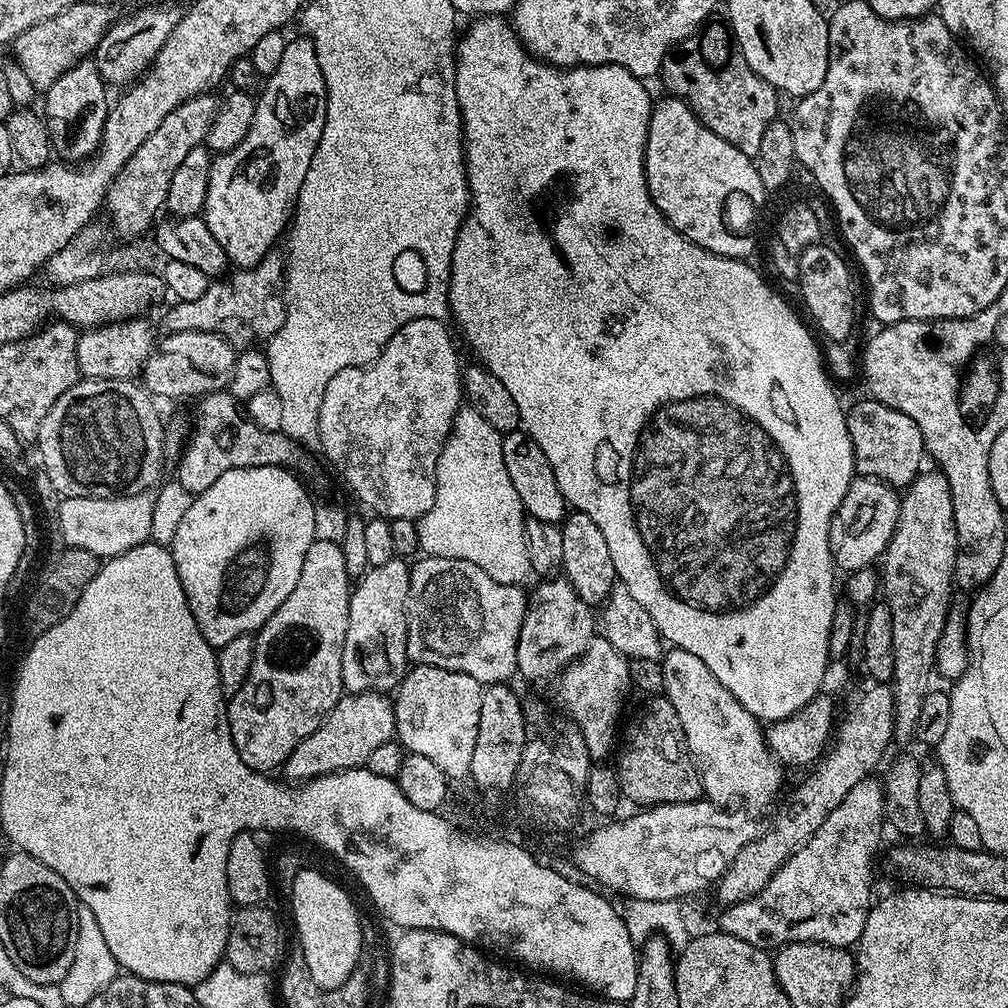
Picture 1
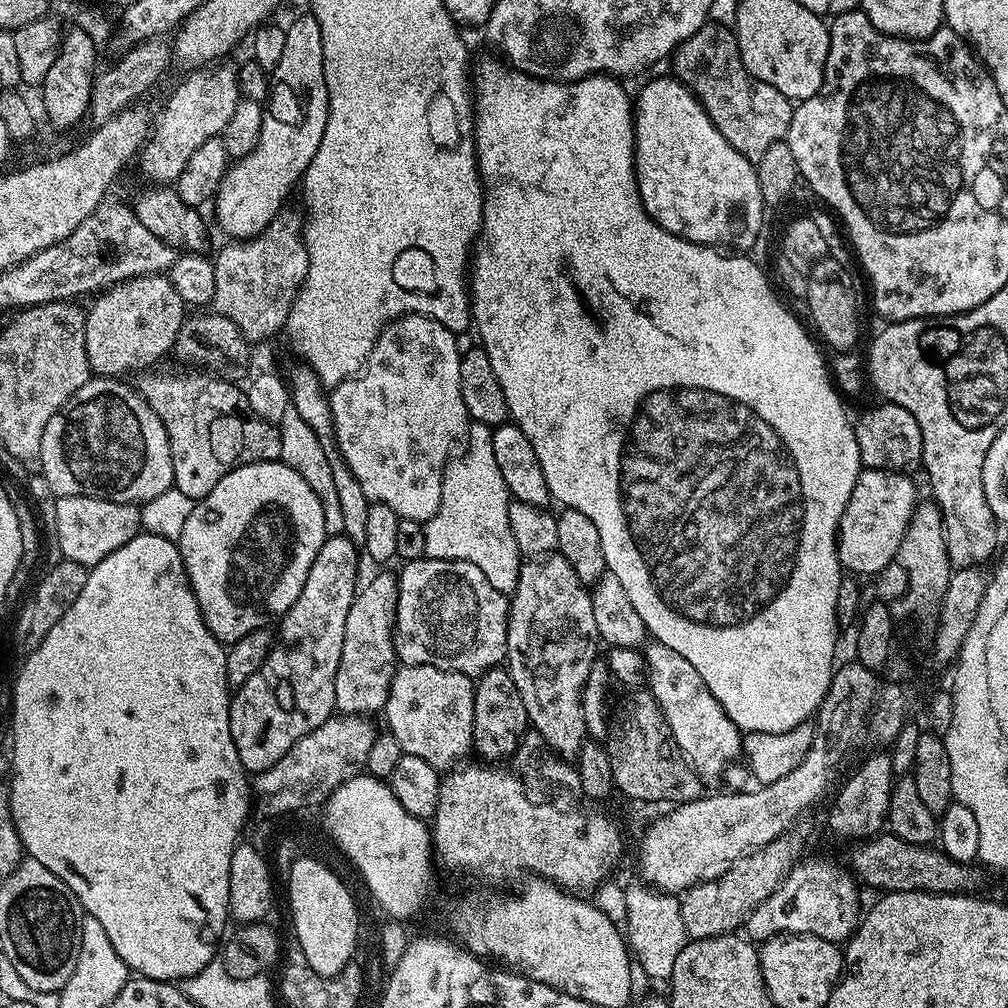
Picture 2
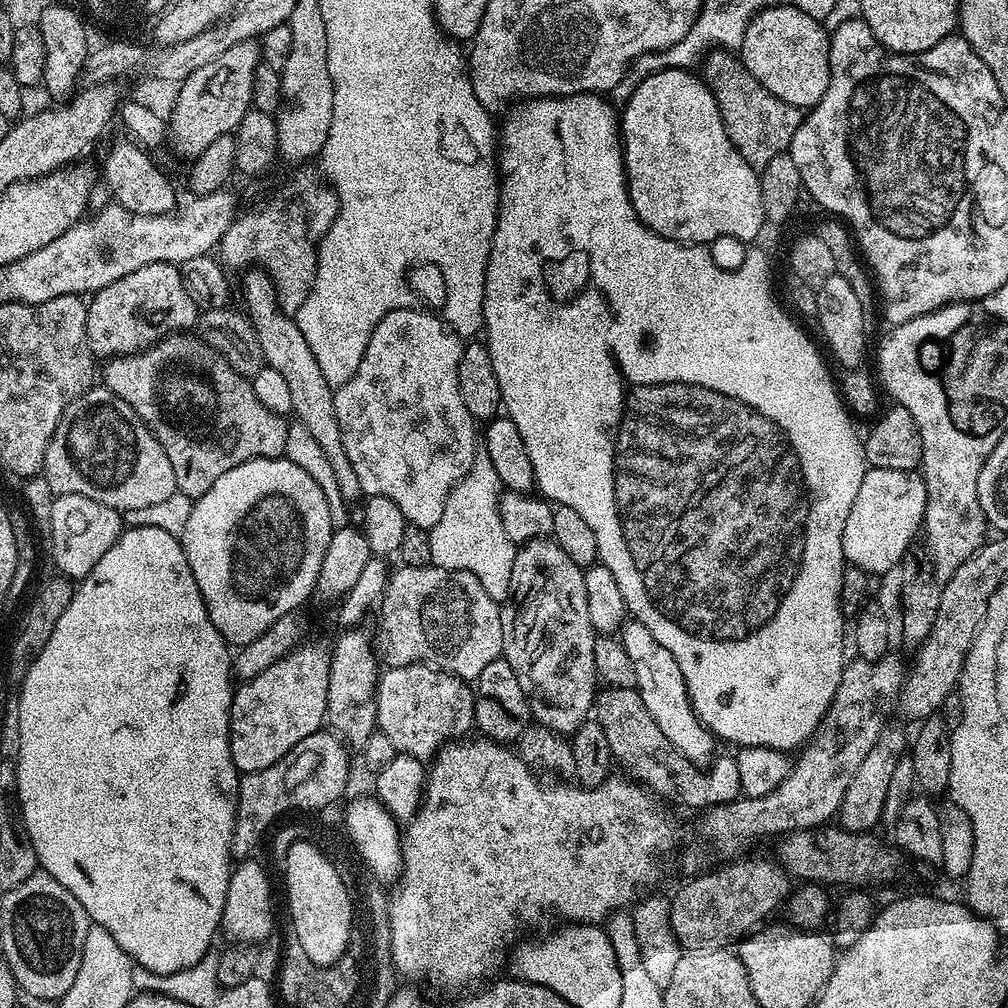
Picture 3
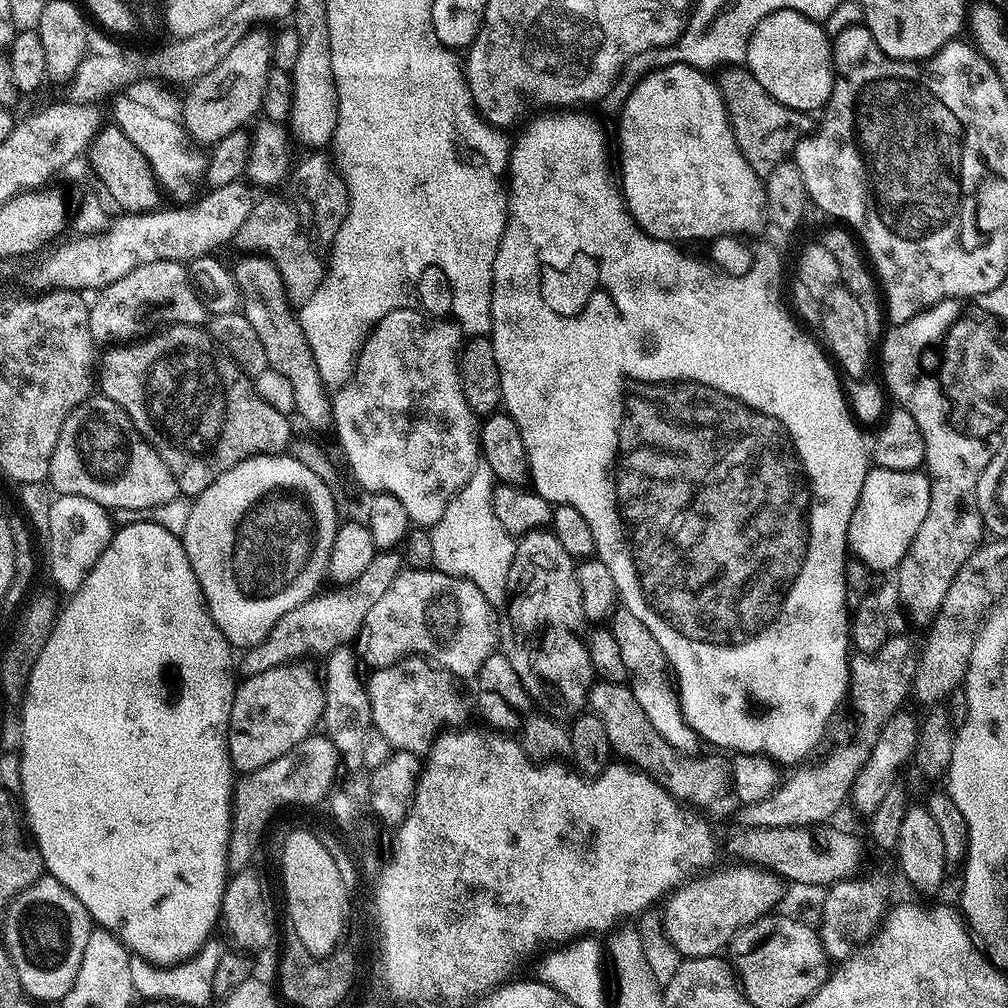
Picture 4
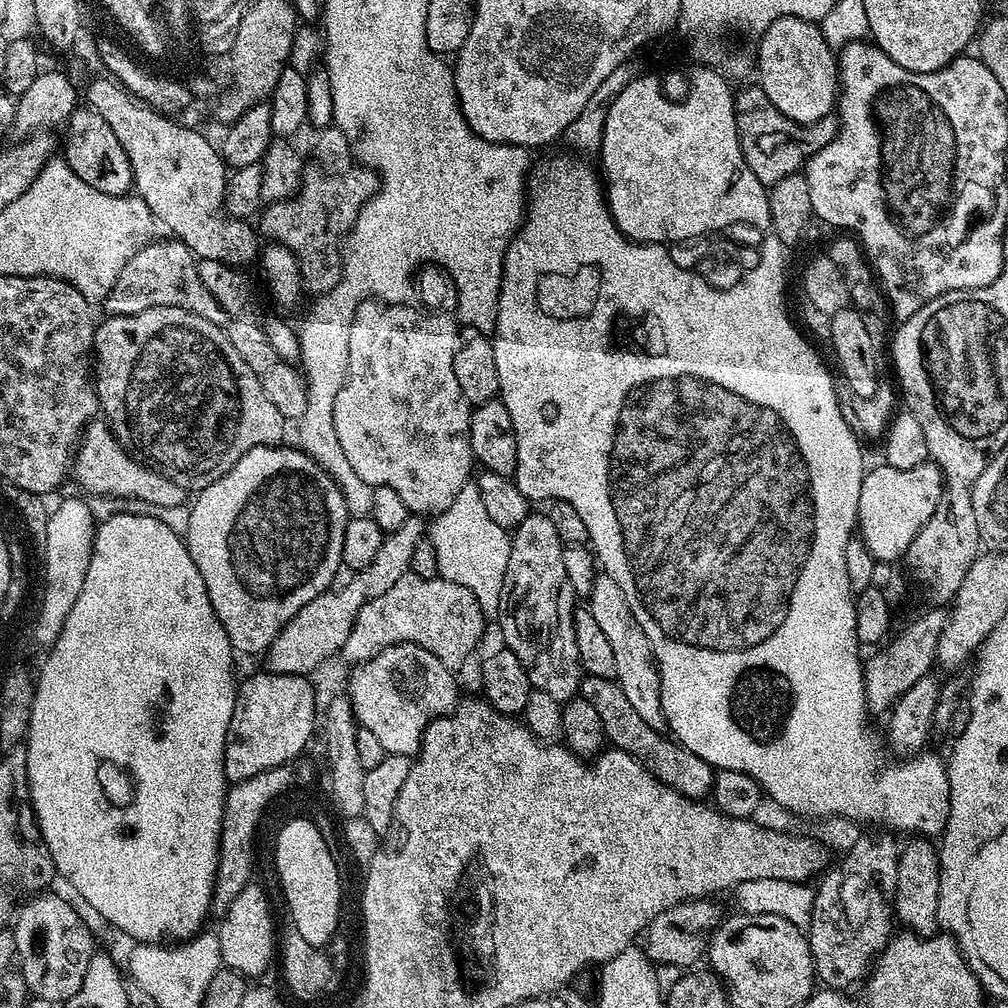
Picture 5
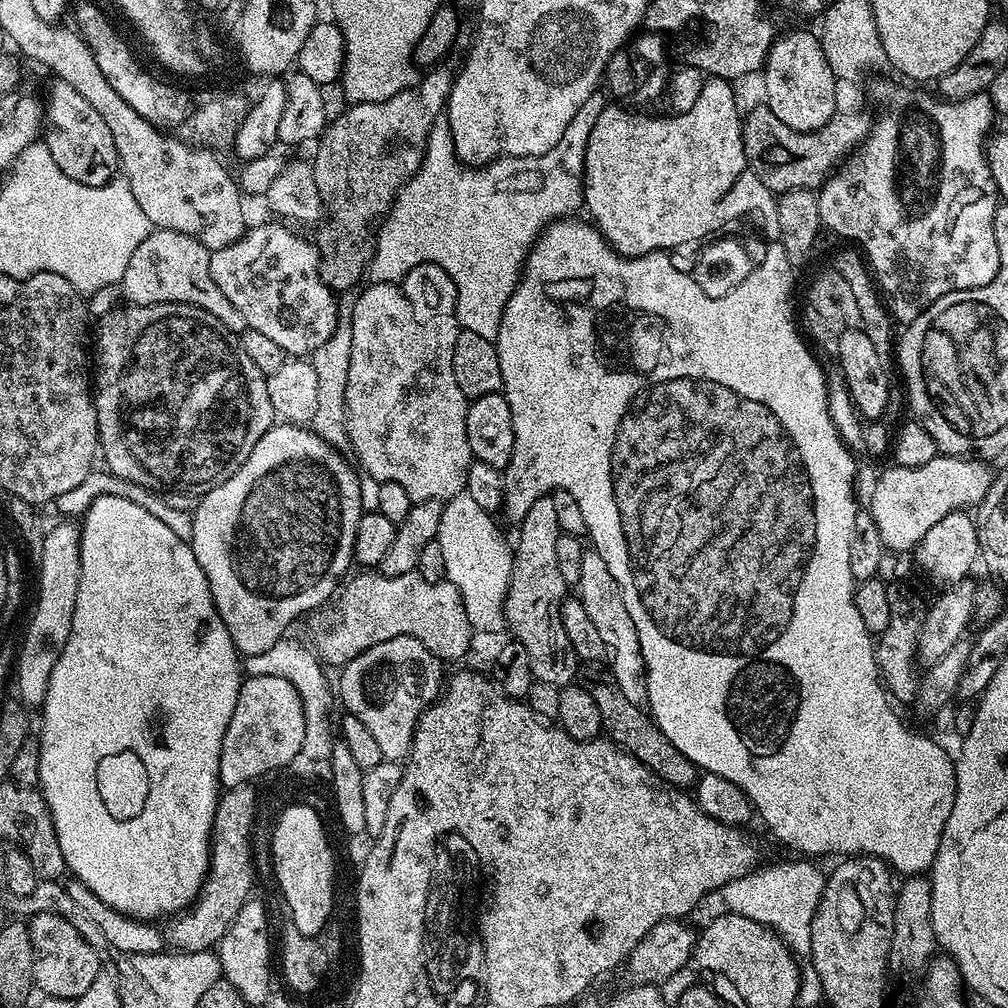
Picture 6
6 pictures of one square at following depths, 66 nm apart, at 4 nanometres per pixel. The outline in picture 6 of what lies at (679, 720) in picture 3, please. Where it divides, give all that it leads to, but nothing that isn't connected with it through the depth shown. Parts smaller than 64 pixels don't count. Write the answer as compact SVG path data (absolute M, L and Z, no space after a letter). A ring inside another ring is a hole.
M588 550L584 553L578 595L586 606L586 614L590 614L590 619L602 638L607 663L612 663L611 679L618 686L618 690L622 690L622 694L630 698L630 702L647 705L648 674L640 649L640 635L634 626L634 618L630 618L630 610L626 610L622 590L618 582L614 582L614 574L610 574L599 550Z

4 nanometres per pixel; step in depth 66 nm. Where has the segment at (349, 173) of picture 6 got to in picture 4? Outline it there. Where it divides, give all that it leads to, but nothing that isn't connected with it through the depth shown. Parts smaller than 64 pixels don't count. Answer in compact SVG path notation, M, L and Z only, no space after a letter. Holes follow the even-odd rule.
M324 150L309 151L308 157L293 167L279 191L261 195L264 197L253 203L235 239L237 245L245 244L248 247L245 249L255 250L274 262L282 274L288 299L296 306L305 304L318 286L322 286L328 274L332 240L349 210L344 177L340 175L333 157L326 153Z

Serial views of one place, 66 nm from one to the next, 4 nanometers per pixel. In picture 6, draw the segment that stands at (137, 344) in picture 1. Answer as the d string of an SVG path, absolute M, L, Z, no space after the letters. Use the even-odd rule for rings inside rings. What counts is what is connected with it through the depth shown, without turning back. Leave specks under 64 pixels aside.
M165 228L149 232L130 257L119 286L128 304L193 304L206 310L206 314L214 314L214 318L218 318L218 322L222 322L222 326L234 334L248 327L246 318L242 318L242 314L227 301L226 294L218 290L214 278L210 278L210 249L193 236L181 232Z

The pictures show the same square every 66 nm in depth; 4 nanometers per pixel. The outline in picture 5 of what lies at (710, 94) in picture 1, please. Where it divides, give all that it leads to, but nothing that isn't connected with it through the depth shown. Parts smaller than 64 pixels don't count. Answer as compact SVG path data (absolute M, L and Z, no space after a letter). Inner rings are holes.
M752 86L735 93L734 126L738 130L738 142L742 146L746 166L754 170L754 178L758 178L758 182L771 186L787 175L799 173L811 156L830 143L836 136L838 120L829 114L813 124L795 124L778 110L778 106L774 106L774 102L770 102L770 98L766 98L759 86Z

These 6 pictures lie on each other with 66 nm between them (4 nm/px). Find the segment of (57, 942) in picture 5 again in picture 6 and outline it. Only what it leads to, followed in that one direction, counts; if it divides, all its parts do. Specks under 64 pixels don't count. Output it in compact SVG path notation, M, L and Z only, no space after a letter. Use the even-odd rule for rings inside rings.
M54 912L38 913L31 917L27 927L33 946L32 979L35 987L40 987L48 996L57 996L68 1002L75 1002L79 996L86 994L86 990L90 990L90 982L94 982L94 978L102 972L90 940L65 917Z

